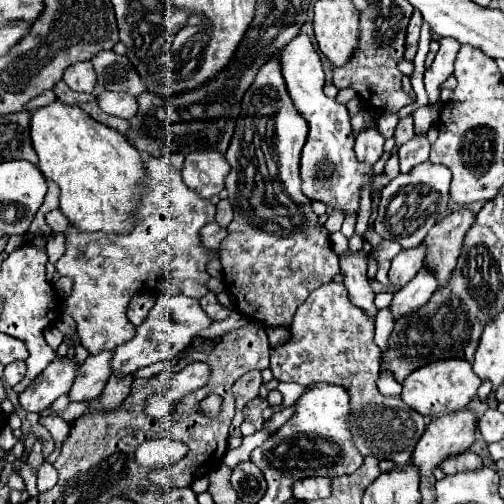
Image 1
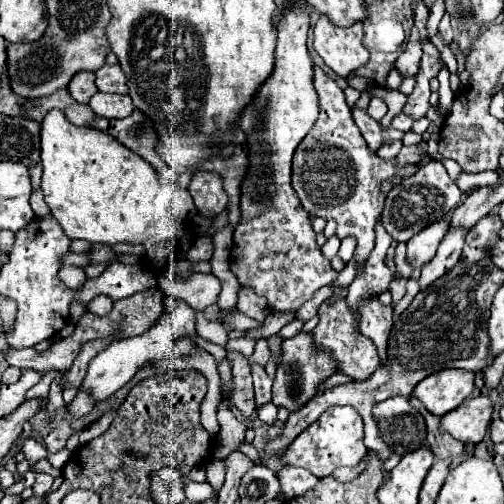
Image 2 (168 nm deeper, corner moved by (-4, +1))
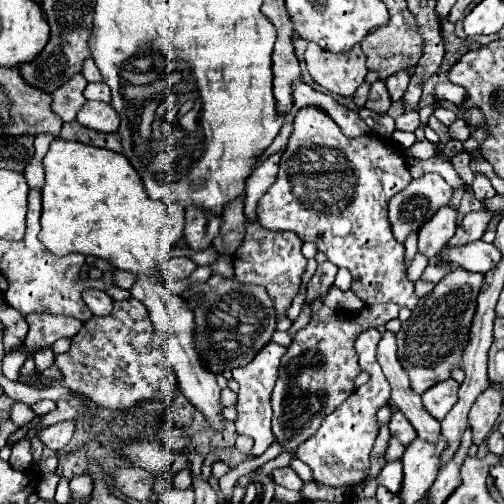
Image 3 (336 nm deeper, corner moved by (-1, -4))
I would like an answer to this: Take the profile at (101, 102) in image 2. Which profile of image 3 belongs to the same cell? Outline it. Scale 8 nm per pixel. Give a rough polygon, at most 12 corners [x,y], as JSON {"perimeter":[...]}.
{"perimeter":[[85,102],[77,122],[97,132],[117,132],[109,102]]}

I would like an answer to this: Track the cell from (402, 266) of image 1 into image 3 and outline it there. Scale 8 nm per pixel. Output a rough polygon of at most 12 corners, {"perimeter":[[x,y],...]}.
{"perimeter":[[437,210],[421,226],[417,250],[437,256],[457,230],[457,210]]}

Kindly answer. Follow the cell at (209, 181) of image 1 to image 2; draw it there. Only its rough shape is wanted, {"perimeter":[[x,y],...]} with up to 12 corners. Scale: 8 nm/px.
{"perimeter":[[198,171],[188,187],[202,217],[216,219],[228,205],[222,177]]}

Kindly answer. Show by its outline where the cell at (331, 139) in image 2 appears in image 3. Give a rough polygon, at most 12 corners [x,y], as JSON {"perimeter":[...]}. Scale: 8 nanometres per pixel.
{"perimeter":[[301,108],[269,230],[315,242],[367,306],[419,298],[387,220],[411,180],[371,134]]}

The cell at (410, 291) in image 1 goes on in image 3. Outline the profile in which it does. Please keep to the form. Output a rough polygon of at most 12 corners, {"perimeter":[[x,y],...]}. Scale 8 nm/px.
{"perimeter":[[493,210],[467,214],[447,248],[469,244],[483,236]]}

